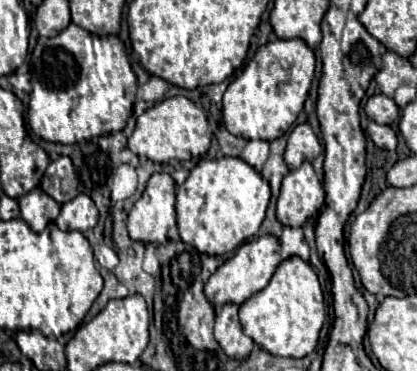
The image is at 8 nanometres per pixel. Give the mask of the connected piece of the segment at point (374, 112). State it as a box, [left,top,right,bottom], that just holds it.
[365,94,399,124]

